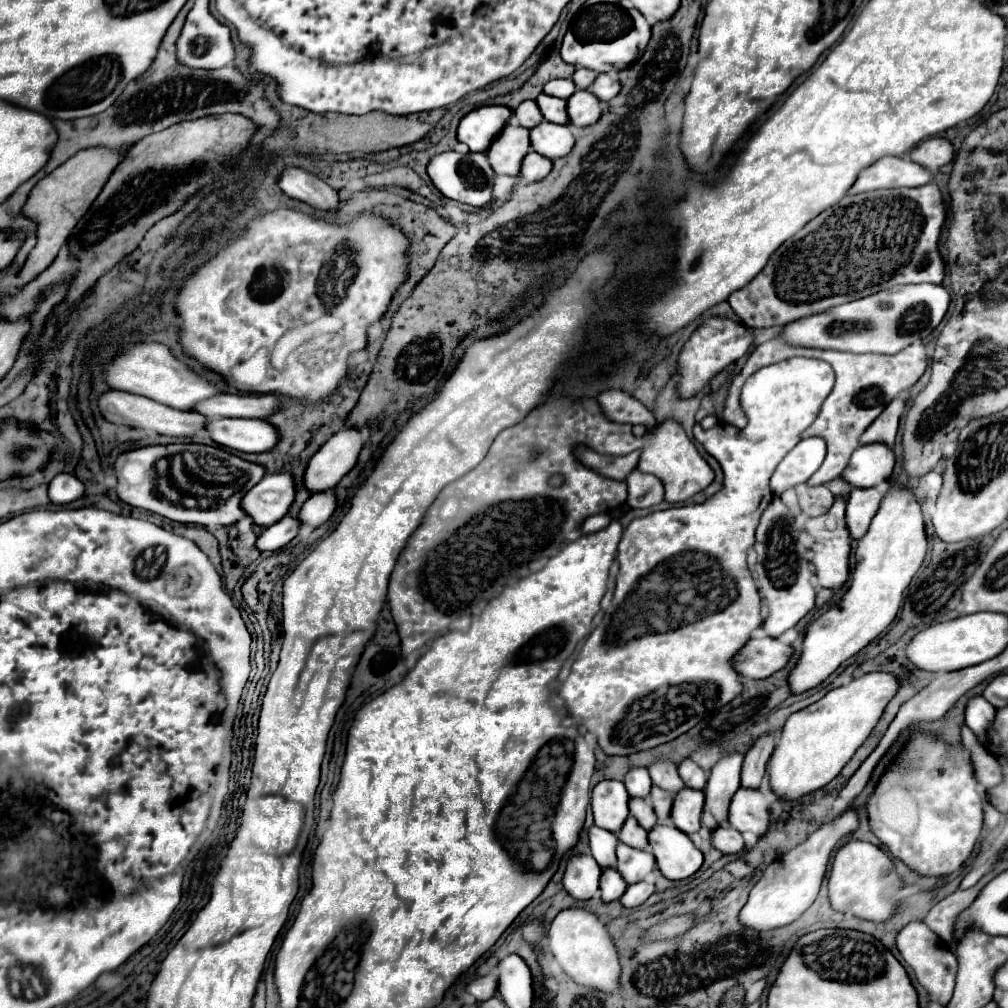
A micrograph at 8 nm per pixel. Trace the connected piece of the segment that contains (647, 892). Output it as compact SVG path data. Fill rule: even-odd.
M640 881L640 883L630 885L630 887L624 891L624 895L620 897L620 903L622 903L624 907L628 907L628 909L640 907L652 893L654 893L654 885L648 883L648 881Z

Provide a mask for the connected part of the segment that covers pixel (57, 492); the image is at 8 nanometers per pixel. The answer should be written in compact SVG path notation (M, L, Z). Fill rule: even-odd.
M60 473L48 485L48 497L56 505L68 505L84 495L84 483L76 475Z

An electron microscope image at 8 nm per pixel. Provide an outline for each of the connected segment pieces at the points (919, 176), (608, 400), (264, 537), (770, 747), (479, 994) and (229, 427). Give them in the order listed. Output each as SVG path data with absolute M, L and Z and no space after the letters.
M882 157L864 171L860 171L856 183L846 195L858 195L864 191L892 189L892 187L920 187L932 181L932 175L922 165L902 157Z
M604 391L598 395L598 403L608 419L616 423L630 423L630 425L644 425L648 431L658 425L652 411L646 409L638 399L624 391Z
M282 517L278 523L270 525L266 531L262 531L258 535L256 547L260 551L276 551L282 549L284 545L288 545L300 531L300 521L296 517Z
M762 735L752 751L748 751L744 755L744 763L742 763L742 775L740 775L740 785L744 789L760 789L762 779L766 775L766 763L770 761L772 753L776 747L776 739L774 735Z
M490 973L490 975L486 975L486 977L474 979L474 981L466 987L466 991L468 991L470 995L474 995L478 1003L482 1003L484 999L496 997L496 975Z
M218 419L208 423L208 431L218 445L244 453L272 451L280 441L278 429L264 419Z

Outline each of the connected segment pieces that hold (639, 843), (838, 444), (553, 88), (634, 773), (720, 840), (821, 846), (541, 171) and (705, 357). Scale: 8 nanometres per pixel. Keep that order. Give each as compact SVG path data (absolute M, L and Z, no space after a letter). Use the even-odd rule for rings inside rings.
M632 817L626 819L624 827L618 833L618 839L628 847L636 847L636 849L646 849L648 847L648 833Z
M776 337L772 341L766 341L766 343L758 345L750 353L750 357L748 357L746 365L742 367L742 371L732 379L730 391L728 391L728 399L726 399L726 407L724 407L723 412L723 422L725 424L746 427L746 417L744 417L744 413L740 409L740 401L738 401L738 395L740 395L740 389L742 389L744 381L754 371L758 371L760 367L776 363L776 361L784 361L788 357L814 357L814 359L822 359L822 361L828 361L834 367L834 373L836 373L836 385L834 385L832 393L828 395L826 403L822 405L822 411L818 413L816 421L802 433L802 437L818 435L828 445L826 459L820 465L820 469L808 479L808 485L824 485L824 483L840 477L840 471L844 471L852 451L858 449L860 443L862 445L884 443L884 445L892 447L896 431L898 431L898 421L900 421L900 415L904 411L904 401L902 399L894 399L894 397L898 397L898 393L910 389L922 377L922 373L926 371L926 349L924 349L922 343L914 343L914 345L906 347L904 351L900 351L896 355L872 355L872 353L868 353L868 355L854 355L854 353L840 353L840 351L820 351L820 349L788 347L788 345L784 345L782 339Z
M554 79L544 85L544 93L560 99L570 99L570 95L576 93L576 85L572 83L572 79Z
M636 767L636 769L630 769L626 773L626 779L624 779L624 785L626 785L626 791L630 797L638 797L638 799L646 799L648 797L648 791L652 789L652 781L650 781L650 775L644 767Z
M722 825L712 833L712 845L716 849L720 849L722 853L728 853L728 855L744 851L742 835L736 829L732 829L730 825Z
M846 809L844 813L826 821L804 843L800 843L798 847L794 847L792 851L782 855L784 861L780 857L774 863L770 863L768 869L764 871L762 879L750 891L748 903L740 911L740 923L744 923L746 927L752 927L756 931L768 931L768 929L784 927L784 925L796 921L814 903L814 899L820 891L820 883L824 879L824 873L828 869L828 861L830 861L832 851L846 835L854 833L858 827L860 827L858 811Z
M530 151L524 161L522 161L522 173L520 177L526 181L526 183L538 183L542 181L548 173L552 171L552 161Z
M722 317L706 319L692 333L688 343L680 351L680 357L678 357L678 369L682 373L682 379L680 379L680 385L678 385L680 395L682 397L696 395L698 389L702 389L718 371L722 371L726 365L740 359L748 351L750 343L752 343L752 335L748 333L748 329L742 323L734 323L734 321L722 319Z

